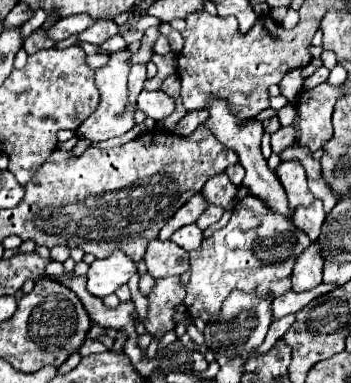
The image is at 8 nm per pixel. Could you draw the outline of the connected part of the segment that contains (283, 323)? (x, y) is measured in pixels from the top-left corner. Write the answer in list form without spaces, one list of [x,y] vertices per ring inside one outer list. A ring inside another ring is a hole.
[[[287,315],[287,317],[275,319],[275,321],[271,323],[269,333],[267,333],[267,339],[265,339],[263,347],[259,347],[257,355],[259,355],[259,353],[263,353],[263,351],[269,351],[269,349],[275,345],[275,341],[277,341],[279,337],[283,337],[283,335],[285,335],[285,331],[287,331],[287,329],[289,329],[293,323],[295,323],[295,315]]]

